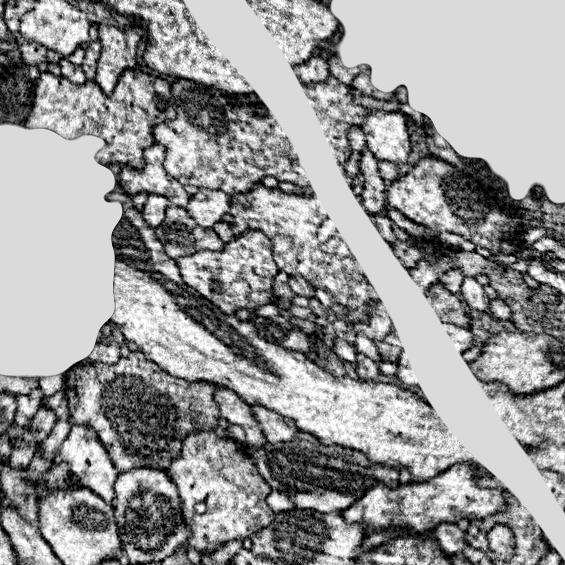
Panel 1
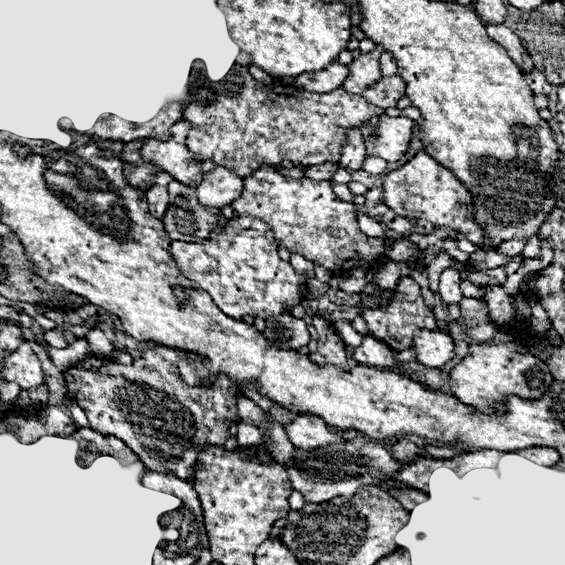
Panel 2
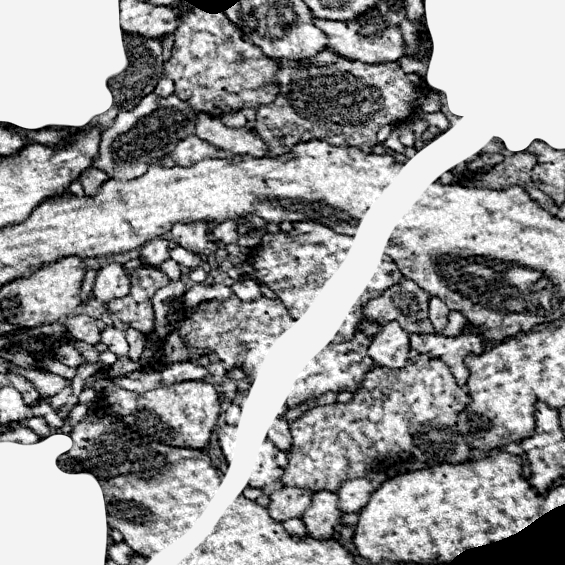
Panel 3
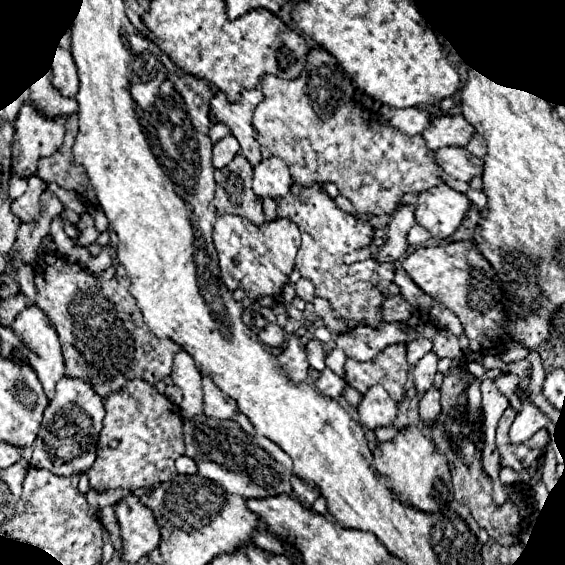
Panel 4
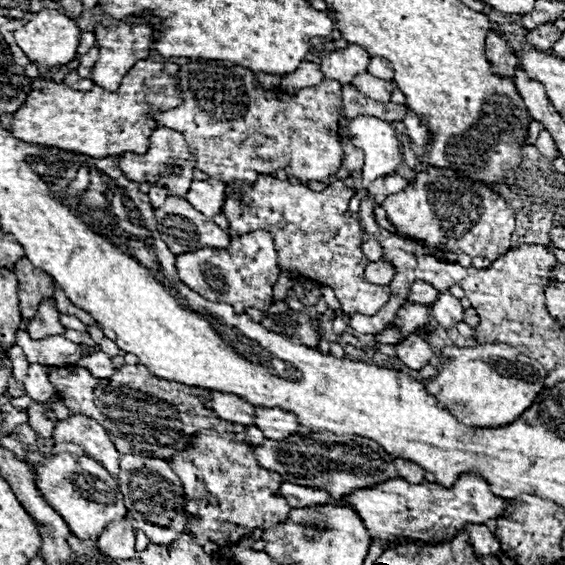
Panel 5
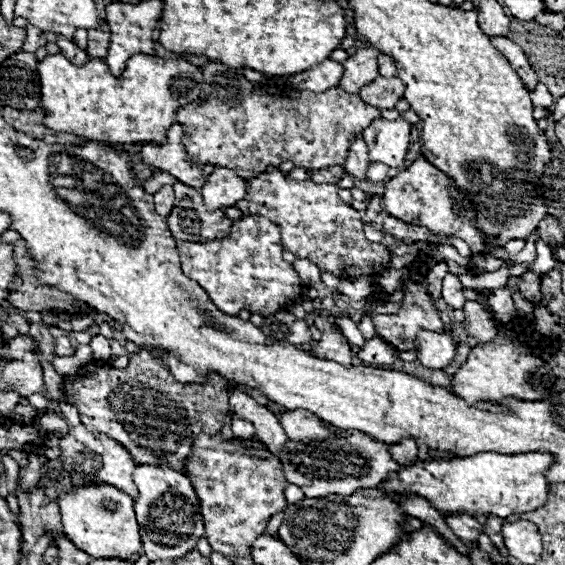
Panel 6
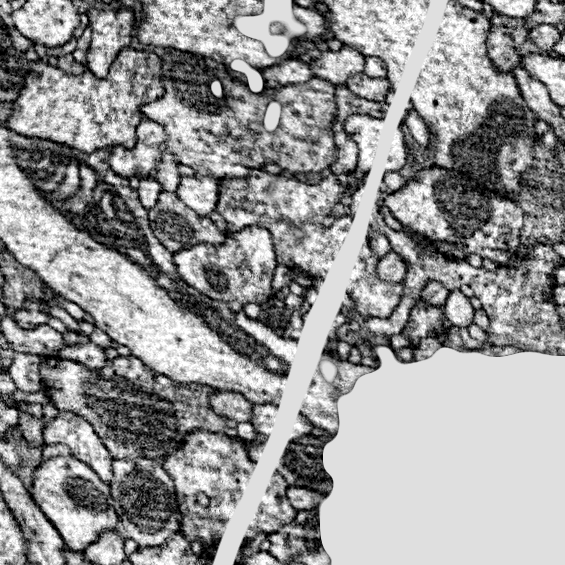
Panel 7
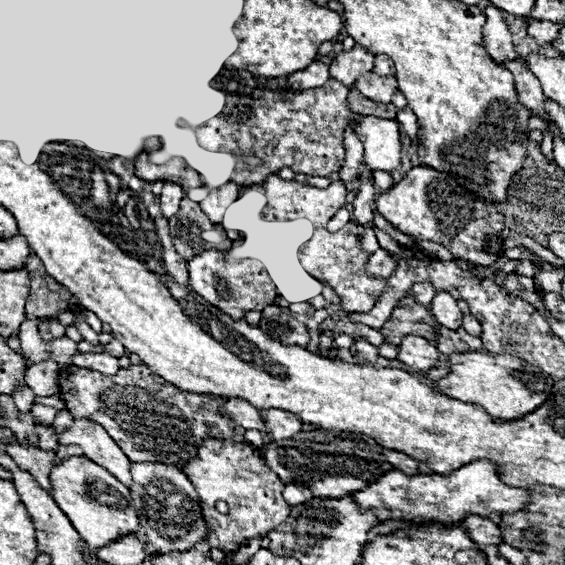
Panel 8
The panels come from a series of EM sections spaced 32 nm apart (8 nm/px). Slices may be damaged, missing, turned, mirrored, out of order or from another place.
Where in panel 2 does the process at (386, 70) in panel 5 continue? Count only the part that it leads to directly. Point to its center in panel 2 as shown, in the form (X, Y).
(388, 65)

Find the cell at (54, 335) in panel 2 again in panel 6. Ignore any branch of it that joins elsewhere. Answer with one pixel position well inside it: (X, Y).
(62, 345)

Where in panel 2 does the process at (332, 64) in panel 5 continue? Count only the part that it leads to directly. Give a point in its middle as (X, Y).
(364, 71)

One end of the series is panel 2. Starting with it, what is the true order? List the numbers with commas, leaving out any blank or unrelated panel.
2, 6, 3, 4, 1, 8, 7, 5

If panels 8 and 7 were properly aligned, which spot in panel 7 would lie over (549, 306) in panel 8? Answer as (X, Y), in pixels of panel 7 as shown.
(560, 299)

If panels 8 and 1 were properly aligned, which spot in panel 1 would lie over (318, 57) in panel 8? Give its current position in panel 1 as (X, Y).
(315, 53)

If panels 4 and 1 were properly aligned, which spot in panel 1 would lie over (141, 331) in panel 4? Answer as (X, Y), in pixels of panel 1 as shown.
(174, 385)

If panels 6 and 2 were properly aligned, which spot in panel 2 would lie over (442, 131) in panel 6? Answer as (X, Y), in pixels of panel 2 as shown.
(443, 126)

